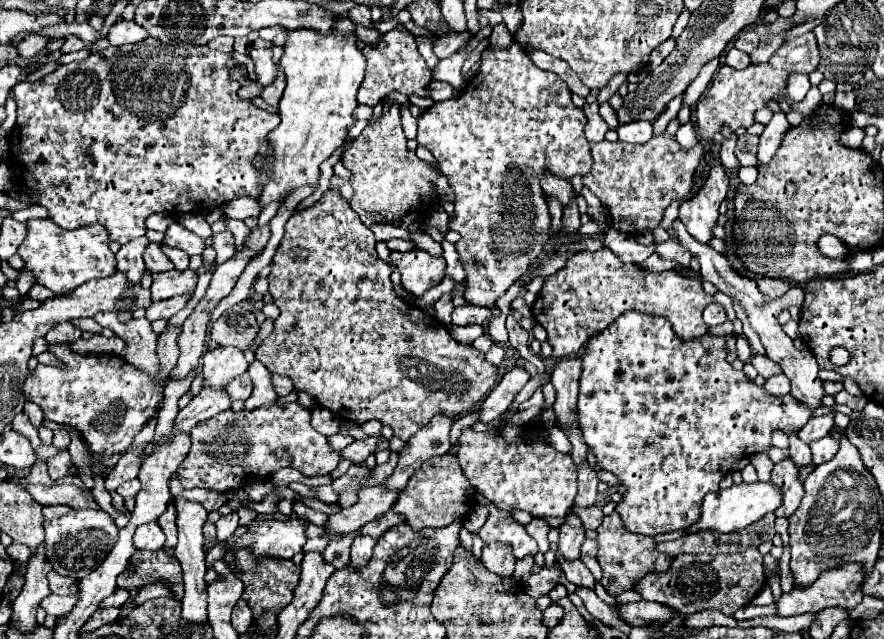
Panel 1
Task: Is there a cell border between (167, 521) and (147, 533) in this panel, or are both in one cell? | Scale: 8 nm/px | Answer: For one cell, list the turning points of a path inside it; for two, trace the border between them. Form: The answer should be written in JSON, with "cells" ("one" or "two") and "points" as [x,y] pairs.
{"cells":"two","points":[[157,521],[160,525],[160,528],[162,529],[162,532],[164,532],[164,534],[166,535],[166,541],[163,548]]}

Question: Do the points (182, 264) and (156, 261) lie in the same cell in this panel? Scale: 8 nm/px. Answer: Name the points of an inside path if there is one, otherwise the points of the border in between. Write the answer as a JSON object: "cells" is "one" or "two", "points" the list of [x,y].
{"cells":"two","points":[[163,245],[162,248],[164,249],[165,255],[168,256],[168,258],[174,263],[174,269]]}

